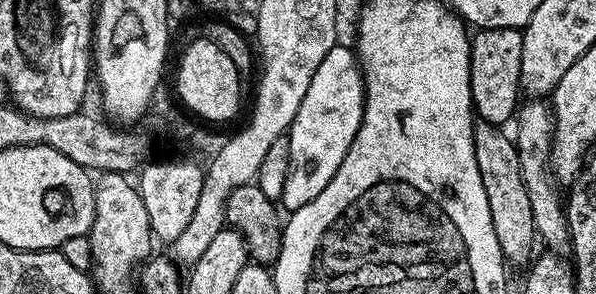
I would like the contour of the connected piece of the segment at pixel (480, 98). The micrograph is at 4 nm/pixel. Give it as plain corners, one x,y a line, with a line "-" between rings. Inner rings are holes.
481,29
471,38
470,91
475,116
492,125
507,126
515,118
522,101
522,39
519,29

